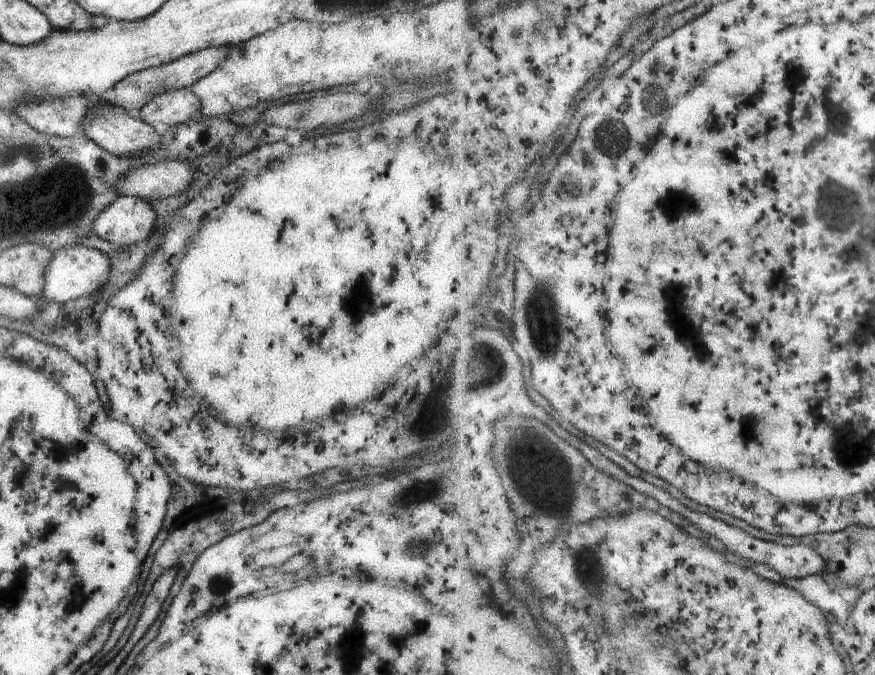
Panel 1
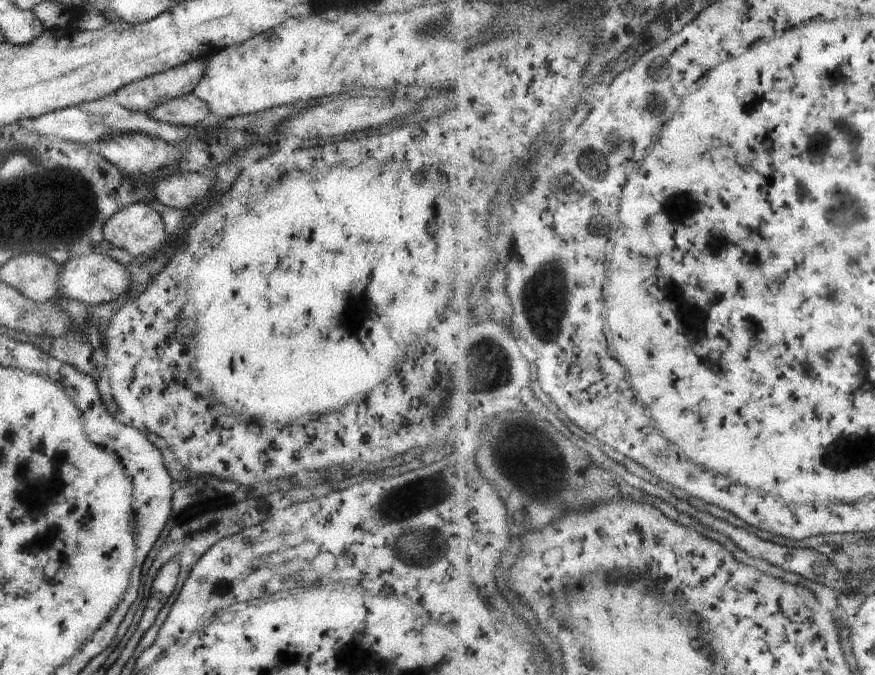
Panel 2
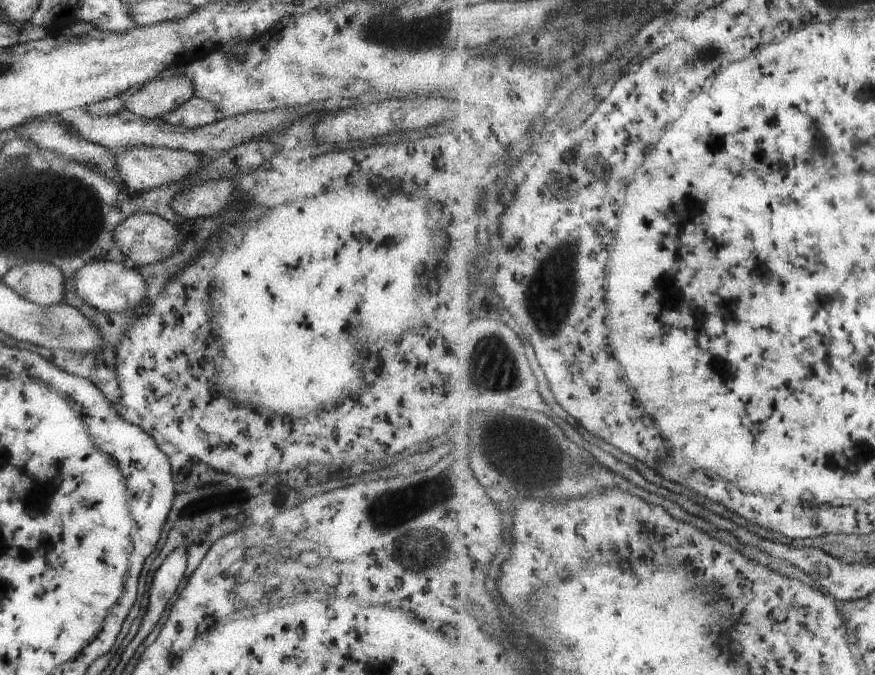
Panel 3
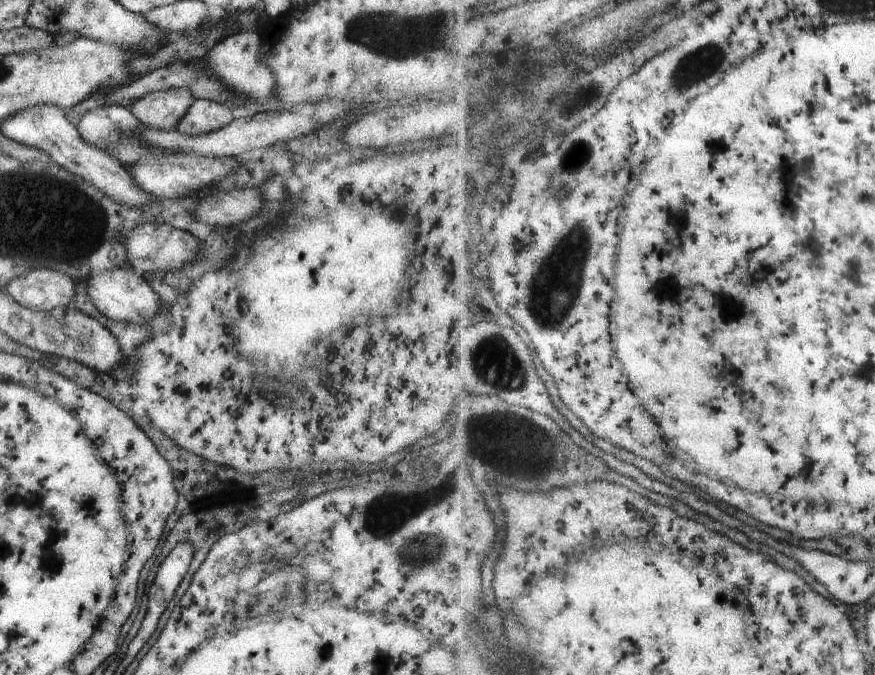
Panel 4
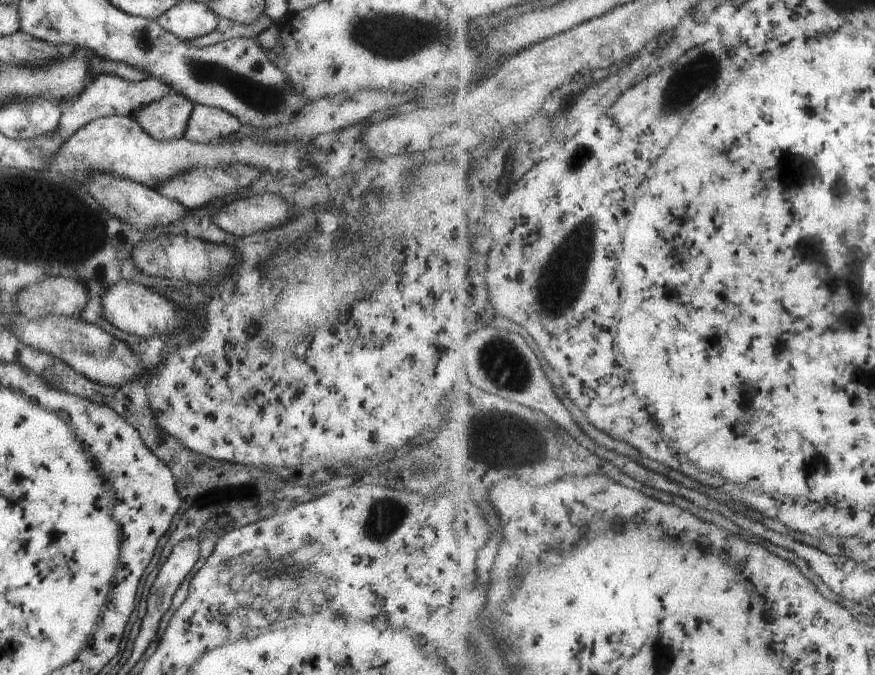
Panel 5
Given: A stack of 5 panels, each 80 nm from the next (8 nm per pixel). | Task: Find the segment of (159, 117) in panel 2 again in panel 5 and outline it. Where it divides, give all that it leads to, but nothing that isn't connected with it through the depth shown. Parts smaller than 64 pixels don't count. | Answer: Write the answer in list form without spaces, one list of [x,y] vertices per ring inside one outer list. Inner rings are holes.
[[[195,105],[186,122],[183,138],[192,143],[219,141],[240,128],[240,122],[220,108]]]

